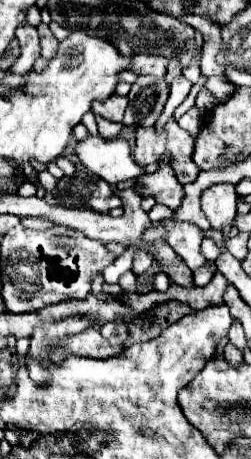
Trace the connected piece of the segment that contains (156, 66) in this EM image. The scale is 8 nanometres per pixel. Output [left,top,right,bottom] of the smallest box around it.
[128,55,168,77]

